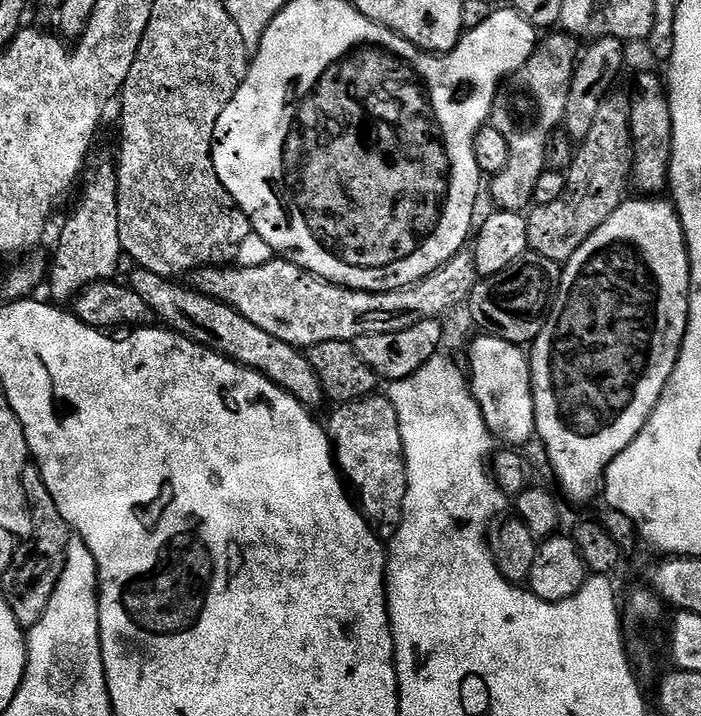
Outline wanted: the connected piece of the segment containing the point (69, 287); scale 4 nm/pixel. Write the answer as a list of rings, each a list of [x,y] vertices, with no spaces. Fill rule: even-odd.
[[[100,164],[92,173],[87,173],[83,181],[84,189],[80,192],[80,201],[76,209],[68,216],[68,221],[60,228],[60,237],[56,240],[56,253],[50,256],[50,271],[46,277],[46,289],[57,305],[64,306],[75,301],[79,292],[86,290],[91,284],[97,284],[103,280],[115,281],[116,271],[120,268],[120,260],[124,256],[122,238],[118,234],[118,178],[116,177],[116,164]]]

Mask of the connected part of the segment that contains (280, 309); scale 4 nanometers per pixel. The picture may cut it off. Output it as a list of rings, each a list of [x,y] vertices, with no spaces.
[[[462,250],[418,283],[389,292],[359,292],[341,284],[331,284],[283,258],[273,258],[253,268],[198,268],[191,273],[190,284],[203,296],[230,306],[242,314],[242,318],[254,322],[258,330],[266,330],[266,334],[282,342],[307,350],[318,342],[351,342],[363,336],[385,336],[410,330],[410,326],[418,326],[418,322],[440,320],[467,301],[477,279],[475,255]]]

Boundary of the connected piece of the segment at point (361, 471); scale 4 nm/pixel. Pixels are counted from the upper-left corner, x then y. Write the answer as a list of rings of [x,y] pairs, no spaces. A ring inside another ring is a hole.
[[[384,394],[364,396],[361,400],[339,405],[335,411],[336,413],[326,420],[326,431],[339,471],[350,485],[355,503],[360,513],[364,515],[365,522],[370,525],[381,541],[391,541],[396,531],[400,529],[400,520],[404,517],[404,499],[408,493],[408,467],[404,461],[398,414],[394,410],[392,401]]]

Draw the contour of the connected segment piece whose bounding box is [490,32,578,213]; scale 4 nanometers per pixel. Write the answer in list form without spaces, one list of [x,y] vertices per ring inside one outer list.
[[[564,32],[547,36],[550,37],[537,45],[530,59],[508,77],[492,105],[491,127],[506,138],[510,150],[506,166],[490,180],[495,207],[505,212],[523,213],[533,203],[534,185],[546,171],[548,139],[556,127],[559,129],[563,125],[566,102],[570,98],[572,73],[576,71],[578,61],[577,41]]]

